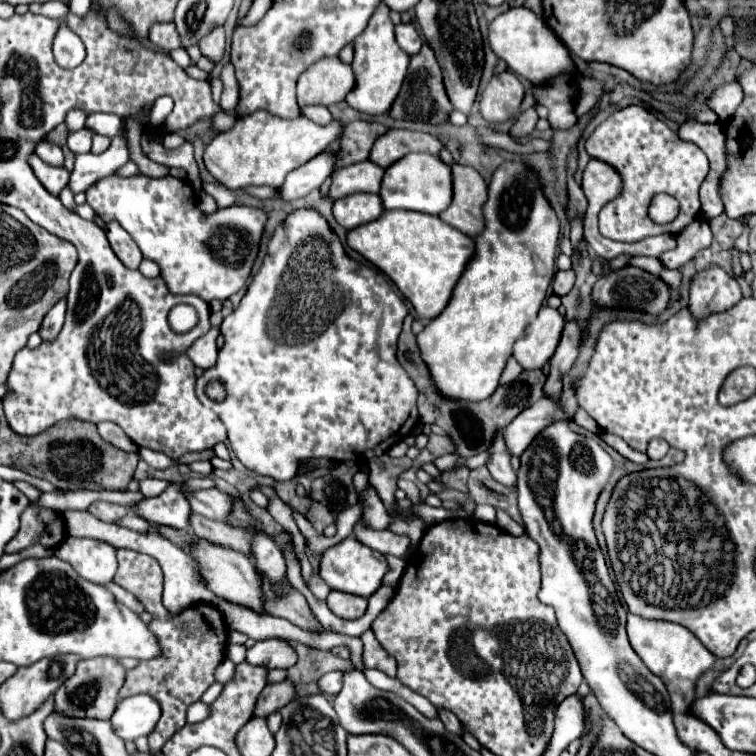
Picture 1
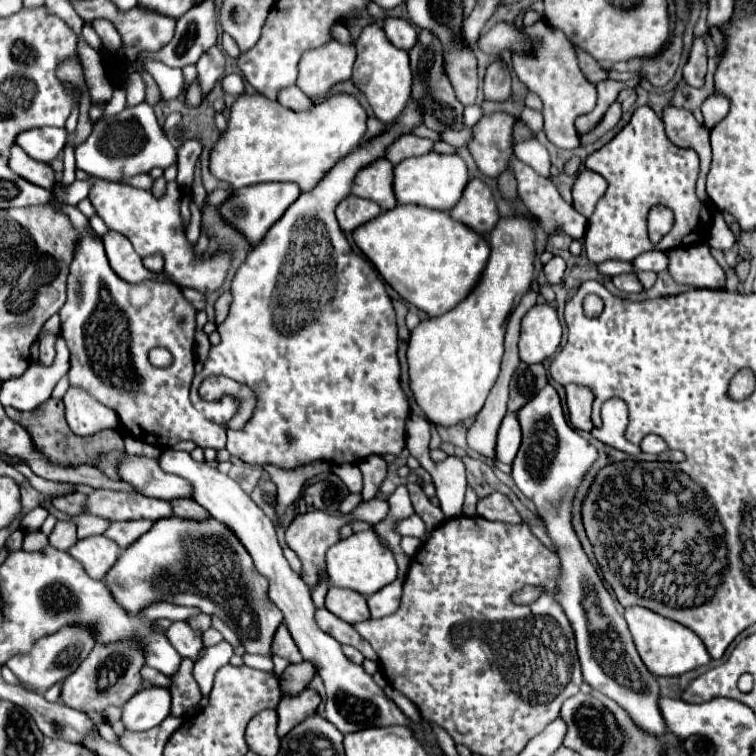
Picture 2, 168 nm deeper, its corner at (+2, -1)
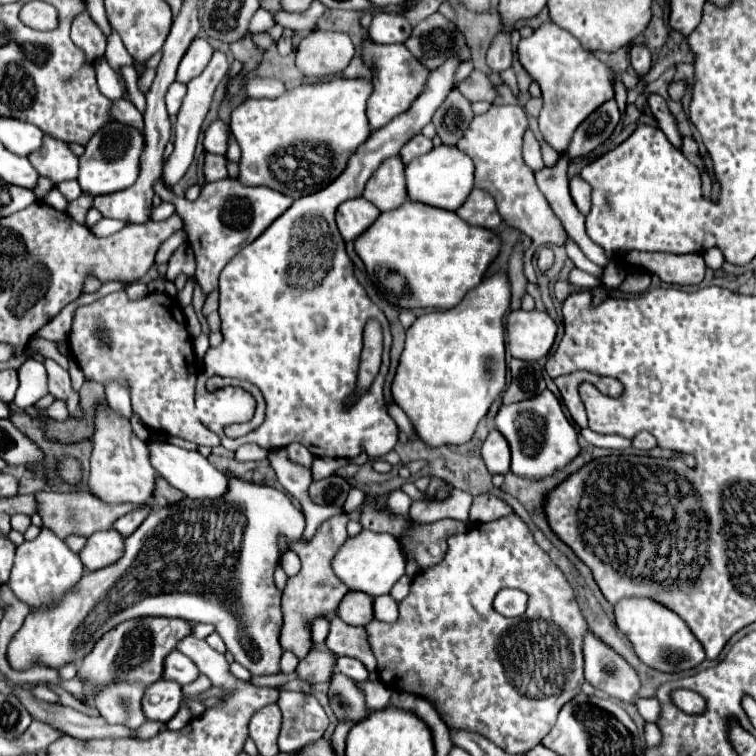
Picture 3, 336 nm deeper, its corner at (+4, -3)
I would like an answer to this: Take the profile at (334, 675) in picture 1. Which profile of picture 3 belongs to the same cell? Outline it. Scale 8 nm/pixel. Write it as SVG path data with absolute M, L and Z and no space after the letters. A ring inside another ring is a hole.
M282 689L278 707L282 711L282 731L278 737L280 751L298 751L298 747L324 735L328 717L314 695Z

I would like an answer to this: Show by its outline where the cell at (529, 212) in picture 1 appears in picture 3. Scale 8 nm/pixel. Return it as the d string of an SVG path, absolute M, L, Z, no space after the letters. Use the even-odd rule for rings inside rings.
M496 271L490 277L484 277L482 283L478 287L474 287L456 307L452 307L448 311L426 313L426 315L418 317L414 321L414 325L406 331L406 345L404 345L404 351L402 351L402 357L400 357L400 365L398 365L396 377L392 381L392 395L394 395L396 405L402 407L404 413L410 417L418 437L426 445L430 445L430 447L434 447L434 445L460 445L460 443L470 441L470 437L474 435L476 425L480 423L480 419L486 417L486 413L488 413L490 405L494 403L494 399L498 399L502 395L504 385L506 385L506 363L504 363L504 333L506 333L506 327L504 327L504 317L508 313L508 307L510 307L510 281L508 281L508 275L504 271Z

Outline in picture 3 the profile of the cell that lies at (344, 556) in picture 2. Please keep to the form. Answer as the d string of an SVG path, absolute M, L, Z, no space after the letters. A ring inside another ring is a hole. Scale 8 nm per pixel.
M362 529L356 537L348 537L346 543L338 549L338 553L332 559L332 569L348 589L364 591L376 597L376 595L390 593L392 585L404 575L406 557L400 547L400 541L394 535Z

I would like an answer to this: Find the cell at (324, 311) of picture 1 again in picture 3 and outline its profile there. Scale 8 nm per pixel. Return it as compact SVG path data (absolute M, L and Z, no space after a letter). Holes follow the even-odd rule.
M452 55L446 59L444 65L430 71L424 91L418 95L412 107L406 113L392 119L386 127L372 131L370 137L350 155L346 169L342 171L342 175L338 175L338 179L334 179L334 183L330 183L316 195L306 195L302 199L296 199L286 213L282 213L254 243L244 247L224 267L220 275L220 319L222 319L224 341L222 345L208 349L204 355L204 371L202 377L198 375L198 385L196 385L196 411L200 421L222 439L222 445L226 449L236 451L240 445L256 443L266 451L274 451L286 447L292 441L298 441L314 457L350 459L360 453L366 453L370 459L378 459L396 447L398 425L388 415L388 405L384 399L384 379L390 365L390 345L392 345L390 323L386 315L370 301L364 287L358 283L354 275L354 263L346 253L344 239L334 221L334 213L342 201L356 199L362 195L362 187L370 179L372 171L376 171L384 159L398 155L404 143L408 143L414 135L422 133L422 129L430 123L434 111L442 105L446 95L452 91L454 75L460 63L462 63L460 55ZM370 317L376 317L382 323L384 355L382 355L380 373L376 375L370 389L362 395L356 395L358 363L362 351L362 329ZM212 375L248 379L262 391L266 399L266 419L258 429L250 431L240 439L228 439L220 425L214 427L210 401L208 397L204 397L210 395L204 385L206 379Z

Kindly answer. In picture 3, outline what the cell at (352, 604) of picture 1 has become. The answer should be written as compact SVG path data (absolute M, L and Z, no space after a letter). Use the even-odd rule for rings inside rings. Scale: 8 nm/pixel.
M348 591L338 609L336 609L336 615L344 621L344 623L350 623L350 625L366 625L374 619L374 613L372 613L372 597L366 595L366 593L358 593L358 591Z

